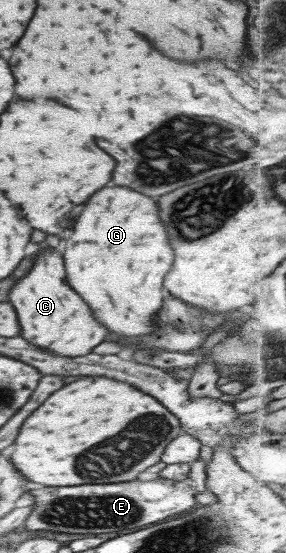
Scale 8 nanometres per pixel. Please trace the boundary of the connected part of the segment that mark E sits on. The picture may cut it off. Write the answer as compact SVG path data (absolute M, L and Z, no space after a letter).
M199 457L189 463L189 474L183 481L169 481L169 479L154 476L121 483L45 487L45 489L29 491L35 501L32 504L33 510L25 518L23 527L27 531L125 535L149 526L151 523L160 523L193 510L198 505L195 502L195 494L205 490L205 464Z

